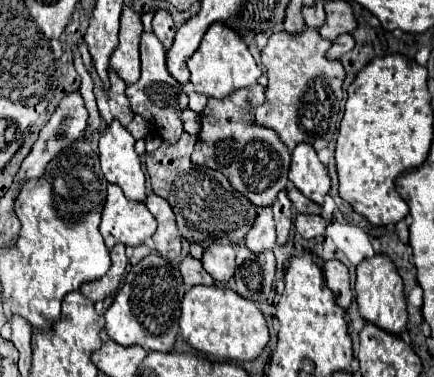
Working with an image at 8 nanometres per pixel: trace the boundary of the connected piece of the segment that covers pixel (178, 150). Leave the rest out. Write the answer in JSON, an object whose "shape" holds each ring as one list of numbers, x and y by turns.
{"shape":[[184,132,176,144,162,142,158,150,144,156,152,190,154,194,168,200,168,204,172,206,182,238,196,242,204,248,220,240,226,240,232,246,240,246,244,244,250,224,254,224,256,206,248,200,242,200,242,196,238,196,238,192,230,188,230,182,220,172,194,168,194,164,190,164,194,142,196,136]]}

